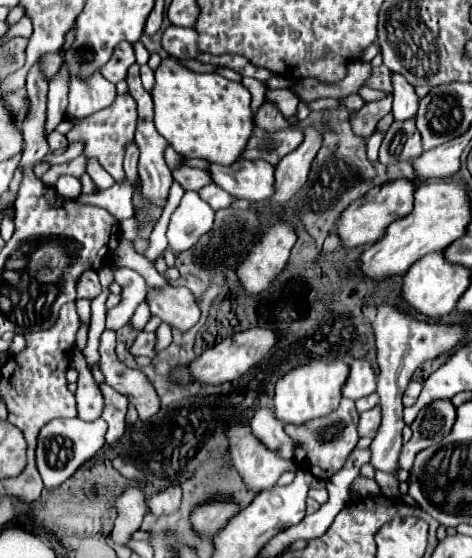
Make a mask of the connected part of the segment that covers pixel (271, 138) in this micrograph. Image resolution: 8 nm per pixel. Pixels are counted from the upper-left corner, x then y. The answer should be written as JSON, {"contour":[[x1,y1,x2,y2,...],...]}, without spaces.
{"contour":[[256,127,248,145,242,153,244,159,264,159,276,165,286,153,294,151,302,143,302,131,298,129,282,129,282,131,266,131]]}

